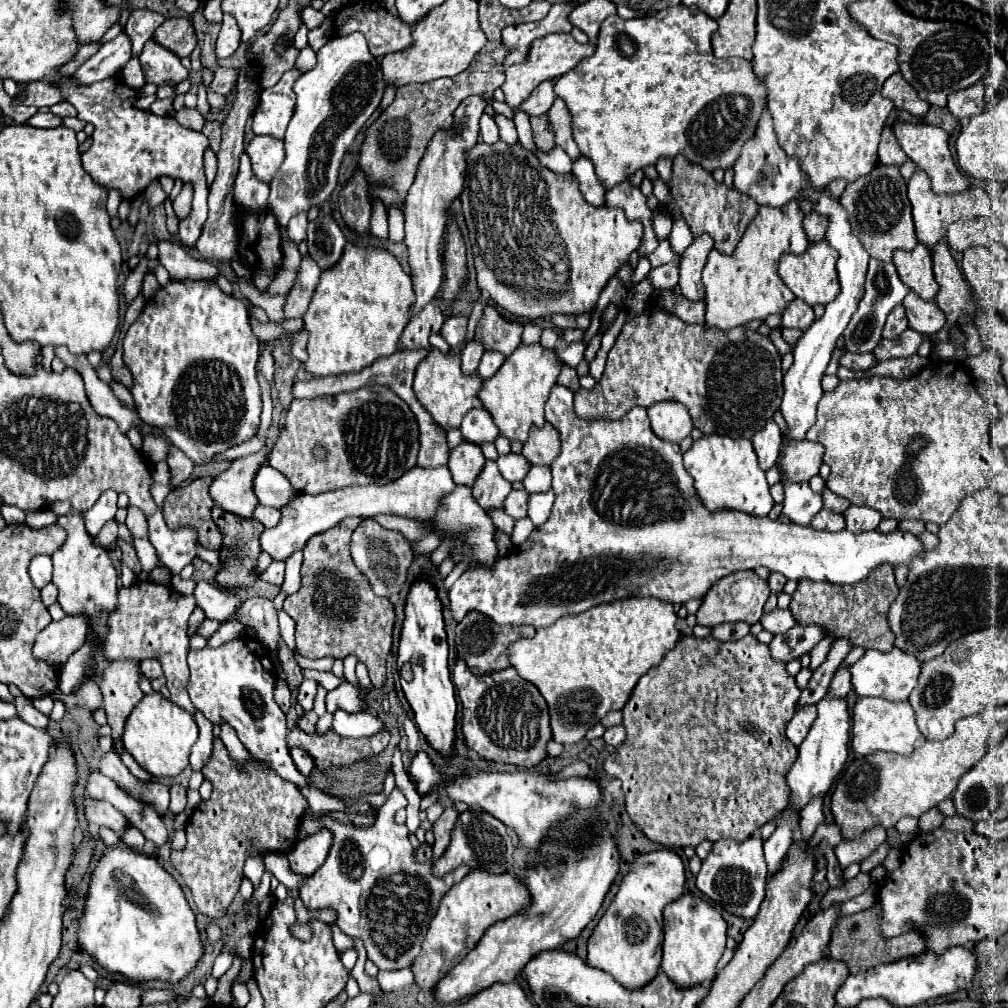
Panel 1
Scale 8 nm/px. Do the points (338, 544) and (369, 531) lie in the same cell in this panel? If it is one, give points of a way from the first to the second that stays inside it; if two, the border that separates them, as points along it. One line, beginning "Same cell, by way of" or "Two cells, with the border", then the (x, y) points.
Two cells, with the border (361, 523), (353, 531), (350, 542), (350, 554), (357, 569), (360, 569), (360, 572), (365, 574), (365, 577), (369, 580), (372, 590)

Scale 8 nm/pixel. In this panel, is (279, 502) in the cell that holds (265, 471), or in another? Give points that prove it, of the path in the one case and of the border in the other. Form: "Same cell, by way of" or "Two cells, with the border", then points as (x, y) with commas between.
Same cell, by way of (270, 497)

